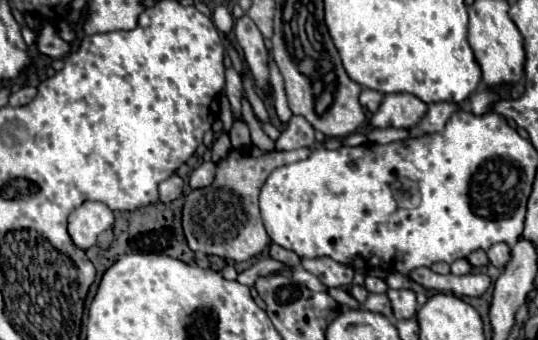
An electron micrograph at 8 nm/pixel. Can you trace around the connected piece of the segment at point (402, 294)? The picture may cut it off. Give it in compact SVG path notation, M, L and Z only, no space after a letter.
M395 290L393 292L393 316L397 320L411 318L417 312L417 300L413 290Z

